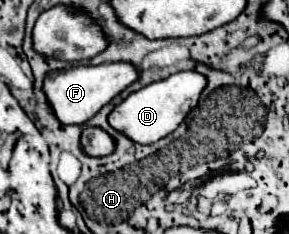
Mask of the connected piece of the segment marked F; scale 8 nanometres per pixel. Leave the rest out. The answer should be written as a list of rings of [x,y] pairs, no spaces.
[[[112,62],[100,66],[74,66],[66,70],[54,70],[46,74],[42,92],[50,110],[62,124],[86,124],[104,104],[118,96],[126,86],[138,78],[138,72],[128,62]]]

